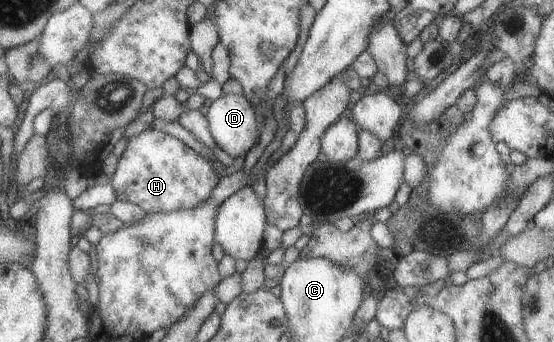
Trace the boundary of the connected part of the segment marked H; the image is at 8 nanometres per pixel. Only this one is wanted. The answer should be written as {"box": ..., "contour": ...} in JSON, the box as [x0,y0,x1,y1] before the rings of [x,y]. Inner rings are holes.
{"box":[112,128,219,214],"contour":[[[153,128],[129,142],[112,184],[117,188],[120,199],[137,204],[148,214],[191,209],[209,199],[219,183],[212,164],[170,133]]]}

